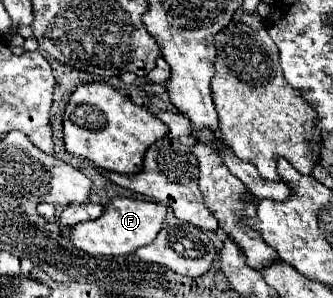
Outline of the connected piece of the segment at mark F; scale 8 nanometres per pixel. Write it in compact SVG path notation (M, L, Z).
M113 197L103 209L103 215L95 221L85 221L73 227L71 231L71 243L87 251L91 255L127 255L135 249L151 243L157 233L161 231L163 219L167 215L165 205L153 203L153 201L141 201L133 197Z

